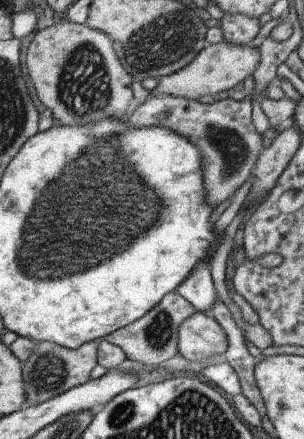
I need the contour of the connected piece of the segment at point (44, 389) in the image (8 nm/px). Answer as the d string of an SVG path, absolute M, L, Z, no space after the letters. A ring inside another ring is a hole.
M98 341L82 343L74 350L58 346L53 342L37 344L38 347L21 365L26 405L43 403L90 380L90 370L97 365Z

